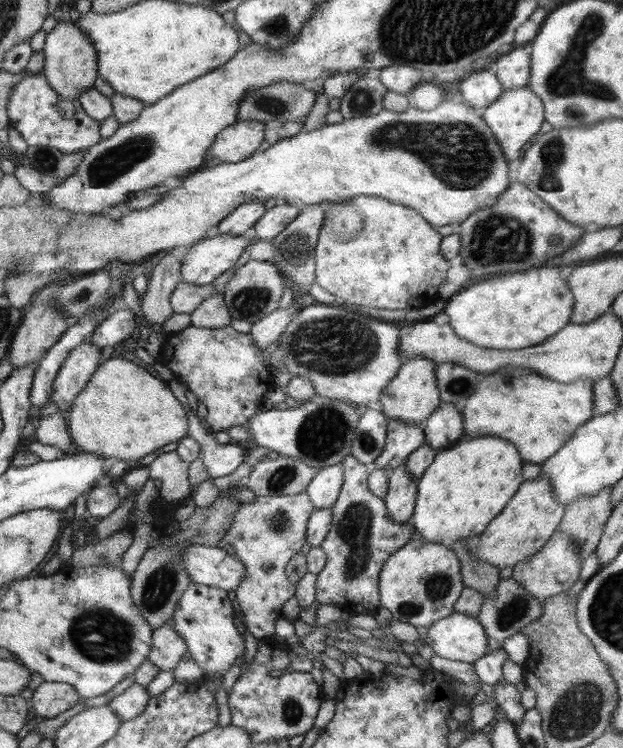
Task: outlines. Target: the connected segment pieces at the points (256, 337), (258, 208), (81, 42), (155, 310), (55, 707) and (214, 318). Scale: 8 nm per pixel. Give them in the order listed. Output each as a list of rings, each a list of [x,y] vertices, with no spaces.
[[[278,308],[255,323],[249,332],[252,334],[254,345],[262,350],[279,341],[279,337],[288,326],[288,322],[292,320],[295,312],[296,308],[285,310]]]
[[[250,201],[234,209],[218,226],[220,234],[251,234],[254,223],[266,213],[266,202]]]
[[[58,21],[54,29],[46,34],[43,53],[45,57],[44,77],[61,99],[74,102],[82,93],[95,86],[94,82],[99,76],[98,54],[87,34],[75,22]]]
[[[169,253],[154,268],[147,291],[141,299],[146,324],[162,325],[174,314],[170,297],[181,280],[180,267],[181,262]]]
[[[45,681],[33,692],[31,716],[54,718],[76,706],[79,700],[81,698],[72,685]]]
[[[215,292],[203,300],[198,308],[191,312],[191,325],[198,328],[224,328],[231,326],[232,319],[223,293],[220,292]]]

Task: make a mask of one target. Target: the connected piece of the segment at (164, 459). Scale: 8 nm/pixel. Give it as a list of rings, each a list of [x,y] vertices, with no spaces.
[[[176,451],[159,453],[146,468],[150,479],[160,480],[160,496],[167,500],[180,501],[190,496],[189,462],[178,456]]]

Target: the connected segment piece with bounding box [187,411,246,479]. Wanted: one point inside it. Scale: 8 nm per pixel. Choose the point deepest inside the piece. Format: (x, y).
(220, 459)

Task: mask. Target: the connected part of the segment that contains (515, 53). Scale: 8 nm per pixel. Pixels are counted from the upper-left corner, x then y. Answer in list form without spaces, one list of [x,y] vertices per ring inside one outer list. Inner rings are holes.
[[[515,45],[512,52],[498,57],[491,68],[504,91],[526,87],[531,74],[531,55],[524,49],[524,45]]]

